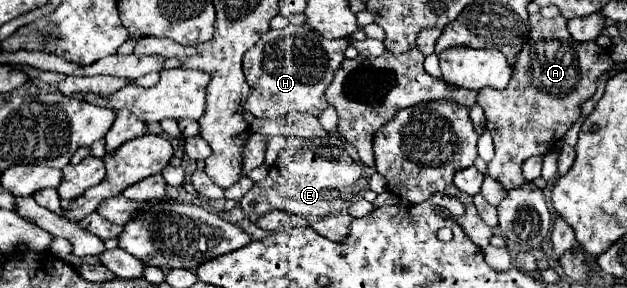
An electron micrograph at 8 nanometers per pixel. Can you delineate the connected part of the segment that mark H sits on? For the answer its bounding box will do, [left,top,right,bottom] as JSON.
[242,24,346,118]

